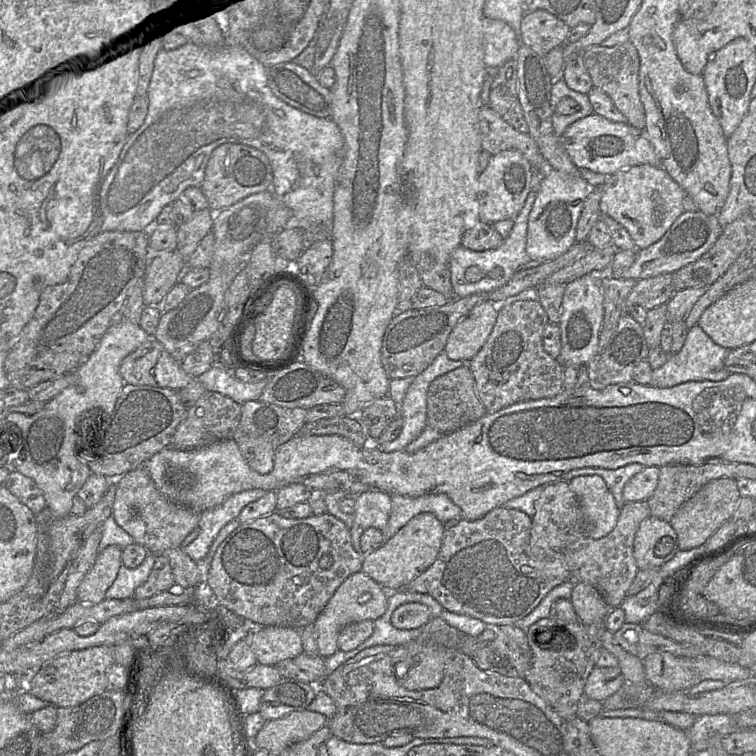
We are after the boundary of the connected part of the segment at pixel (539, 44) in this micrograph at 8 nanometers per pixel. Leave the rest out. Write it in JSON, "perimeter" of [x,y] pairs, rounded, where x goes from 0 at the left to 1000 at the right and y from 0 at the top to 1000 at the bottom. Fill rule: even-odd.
{"perimeter":[[[721,13],[696,15],[688,34],[688,57],[698,61],[706,69],[721,74],[731,63],[750,57],[754,37],[741,25]]]}

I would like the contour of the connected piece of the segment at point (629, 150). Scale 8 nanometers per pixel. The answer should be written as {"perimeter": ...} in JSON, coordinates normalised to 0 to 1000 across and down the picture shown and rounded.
{"perimeter":[[[780,151],[757,163],[745,175],[742,188],[757,216],[788,229],[811,231],[840,218],[874,220],[852,172],[831,163],[810,161],[795,152]]]}

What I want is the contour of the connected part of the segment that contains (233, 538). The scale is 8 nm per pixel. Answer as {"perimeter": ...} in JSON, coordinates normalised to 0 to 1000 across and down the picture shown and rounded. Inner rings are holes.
{"perimeter":[[[362,676],[354,681],[317,693],[291,720],[278,749],[275,749],[272,786],[278,788],[278,794],[282,795],[284,800],[296,803],[298,806],[321,816],[336,829],[377,828],[398,833],[399,831],[417,823],[422,812],[433,800],[434,795],[442,787],[443,782],[463,761],[479,754],[480,737],[481,734],[472,730],[466,721],[463,698],[460,698],[455,690],[443,683],[435,679],[429,679],[426,681],[411,681],[399,687],[388,687],[377,685],[366,676]],[[429,733],[435,733],[440,741],[439,749],[430,754],[425,753],[422,749],[423,738]]]}

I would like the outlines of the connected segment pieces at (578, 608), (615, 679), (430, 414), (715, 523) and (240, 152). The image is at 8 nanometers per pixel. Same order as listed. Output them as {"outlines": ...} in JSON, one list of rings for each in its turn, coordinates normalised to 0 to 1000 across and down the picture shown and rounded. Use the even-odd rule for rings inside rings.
{"outlines":[[[[761,770],[753,795],[767,823],[774,827],[799,824],[808,804],[782,774]]],[[[787,882],[775,899],[772,918],[780,925],[798,929],[820,913],[827,903],[819,882]]],[[[616,480],[579,499],[566,513],[565,563],[585,575],[602,571],[627,560],[643,546],[644,544],[631,522],[626,495]]],[[[952,632],[930,643],[886,689],[896,706],[898,728],[910,729],[933,720],[954,694],[967,688],[979,659],[974,635],[967,632]]],[[[299,189],[279,204],[265,249],[271,258],[276,276],[291,280],[329,258],[358,251],[361,229],[352,205],[328,192]]]]}

